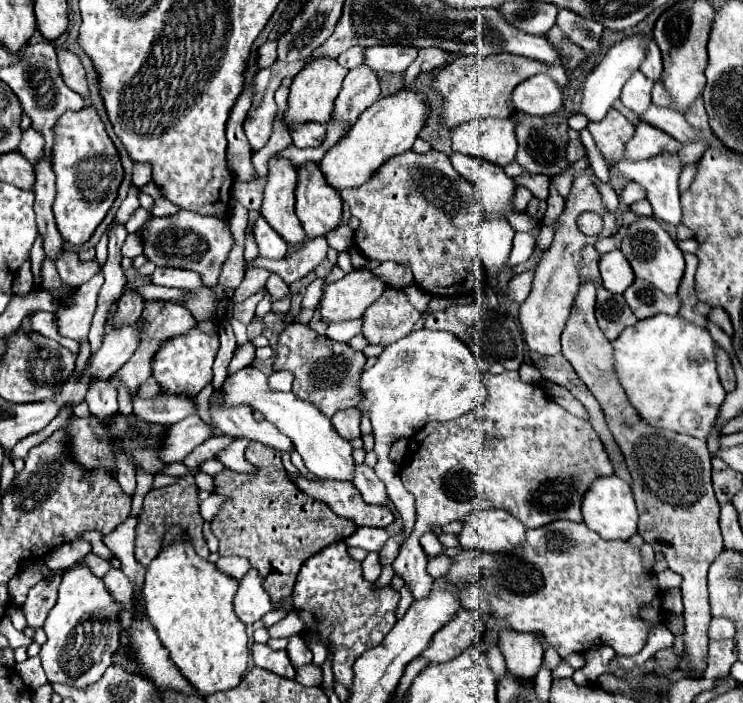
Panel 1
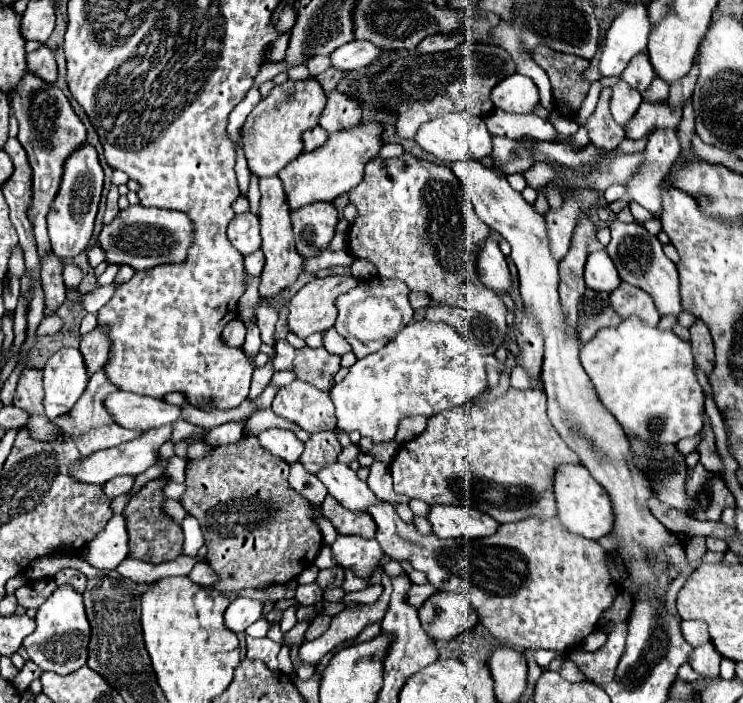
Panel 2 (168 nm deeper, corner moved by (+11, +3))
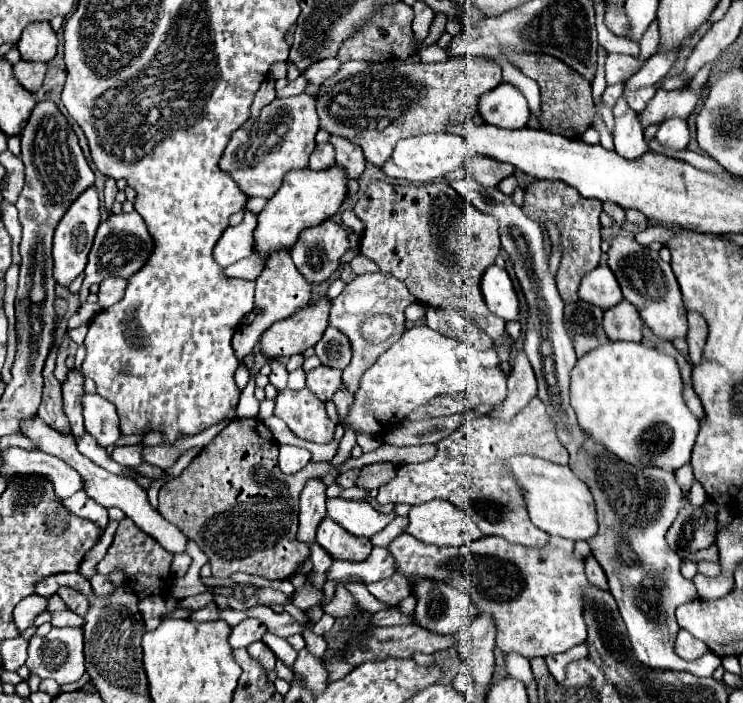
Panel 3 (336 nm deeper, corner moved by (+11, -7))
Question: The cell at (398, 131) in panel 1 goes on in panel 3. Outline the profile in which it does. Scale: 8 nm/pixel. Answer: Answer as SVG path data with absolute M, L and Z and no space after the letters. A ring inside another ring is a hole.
M337 164L333 168L327 168L325 172L313 172L309 168L289 172L277 194L269 198L269 202L257 216L257 228L253 232L255 252L265 252L265 262L267 262L273 250L275 252L291 250L301 230L321 224L339 210L341 202L345 200L345 194L347 194L347 176Z

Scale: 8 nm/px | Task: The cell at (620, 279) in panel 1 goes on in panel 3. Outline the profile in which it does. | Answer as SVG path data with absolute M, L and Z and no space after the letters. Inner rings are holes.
M597 266L589 274L583 276L579 298L585 302L591 302L603 310L609 310L611 306L619 304L623 300L621 288L611 272L609 266Z

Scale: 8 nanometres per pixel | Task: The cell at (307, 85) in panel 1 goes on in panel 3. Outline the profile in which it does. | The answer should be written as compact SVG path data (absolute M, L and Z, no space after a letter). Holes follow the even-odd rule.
M299 94L299 96L291 96L291 98L279 98L273 100L271 104L267 104L261 114L255 118L253 128L251 128L251 120L245 122L241 128L237 128L219 160L219 168L223 172L229 172L233 176L233 180L237 182L237 186L241 188L241 192L245 196L261 196L261 198L271 198L281 182L283 176L289 170L303 170L309 164L309 156L315 150L315 134L319 130L319 118L315 112L315 98L309 94Z

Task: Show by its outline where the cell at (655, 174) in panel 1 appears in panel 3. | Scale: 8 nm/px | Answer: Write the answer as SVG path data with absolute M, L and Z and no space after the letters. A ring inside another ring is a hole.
M671 118L661 122L655 138L671 150L685 150L687 142L689 142L689 128L687 128L687 120L681 118Z

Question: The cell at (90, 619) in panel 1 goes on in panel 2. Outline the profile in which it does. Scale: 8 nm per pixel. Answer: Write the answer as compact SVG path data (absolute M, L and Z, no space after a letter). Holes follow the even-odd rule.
M57 586L55 592L45 600L45 604L39 606L35 622L37 622L37 630L23 640L23 646L29 658L41 670L51 670L65 676L87 664L91 626L85 614L83 596L77 594L73 586Z

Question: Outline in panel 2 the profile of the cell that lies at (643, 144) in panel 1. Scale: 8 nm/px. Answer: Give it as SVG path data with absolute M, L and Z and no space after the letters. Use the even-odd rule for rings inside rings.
M641 102L637 114L627 122L627 138L631 140L641 140L649 136L653 130L665 130L665 128L677 128L681 120L681 108L669 110L667 104L651 104L651 102Z

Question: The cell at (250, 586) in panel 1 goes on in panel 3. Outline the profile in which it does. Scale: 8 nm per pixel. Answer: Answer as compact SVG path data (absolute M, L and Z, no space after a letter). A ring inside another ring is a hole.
M245 618L241 624L231 628L229 644L231 644L231 648L245 648L245 646L261 640L265 632L267 632L267 628L265 628L265 624L261 620Z

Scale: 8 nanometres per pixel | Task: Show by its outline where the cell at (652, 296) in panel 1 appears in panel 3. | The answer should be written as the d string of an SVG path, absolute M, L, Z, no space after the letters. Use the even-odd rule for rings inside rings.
M623 300L617 306L605 310L603 328L609 340L631 340L641 342L641 318L637 314L637 308Z

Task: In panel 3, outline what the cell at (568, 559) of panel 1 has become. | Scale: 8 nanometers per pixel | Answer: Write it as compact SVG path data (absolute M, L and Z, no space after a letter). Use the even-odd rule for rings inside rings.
M401 534L389 544L389 550L397 560L397 568L403 576L413 576L415 580L433 578L463 588L473 598L479 612L493 616L497 624L497 646L503 652L517 652L525 658L535 658L535 656L545 658L549 654L567 652L569 648L583 644L587 638L587 630L583 622L583 588L589 586L589 582L585 578L583 558L573 556L573 546L575 546L573 540L565 540L559 536L551 536L547 546L543 546L541 550L521 544L509 544L499 536L485 536L461 548L451 548L451 546L441 548L419 542L409 534Z

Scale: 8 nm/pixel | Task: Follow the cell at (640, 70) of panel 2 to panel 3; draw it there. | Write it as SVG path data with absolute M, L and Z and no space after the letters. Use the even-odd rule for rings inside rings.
M647 86L647 88L635 90L635 92L625 92L625 98L627 98L629 106L631 106L637 114L641 114L641 112L647 108L647 104L649 104L649 100L651 100L653 96L655 96L655 86Z

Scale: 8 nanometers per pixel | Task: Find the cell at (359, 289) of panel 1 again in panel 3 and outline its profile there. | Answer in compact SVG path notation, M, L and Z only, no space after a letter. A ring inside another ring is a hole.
M325 296L319 302L267 328L259 340L261 354L267 360L277 360L281 356L301 354L305 348L315 346L327 328L327 316L329 298Z

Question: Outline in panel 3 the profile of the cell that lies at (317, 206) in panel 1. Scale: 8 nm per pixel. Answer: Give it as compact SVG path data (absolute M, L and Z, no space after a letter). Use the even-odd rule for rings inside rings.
M325 220L301 232L291 250L293 264L311 284L321 284L333 276L341 264L341 256L351 248L347 232L333 220Z

